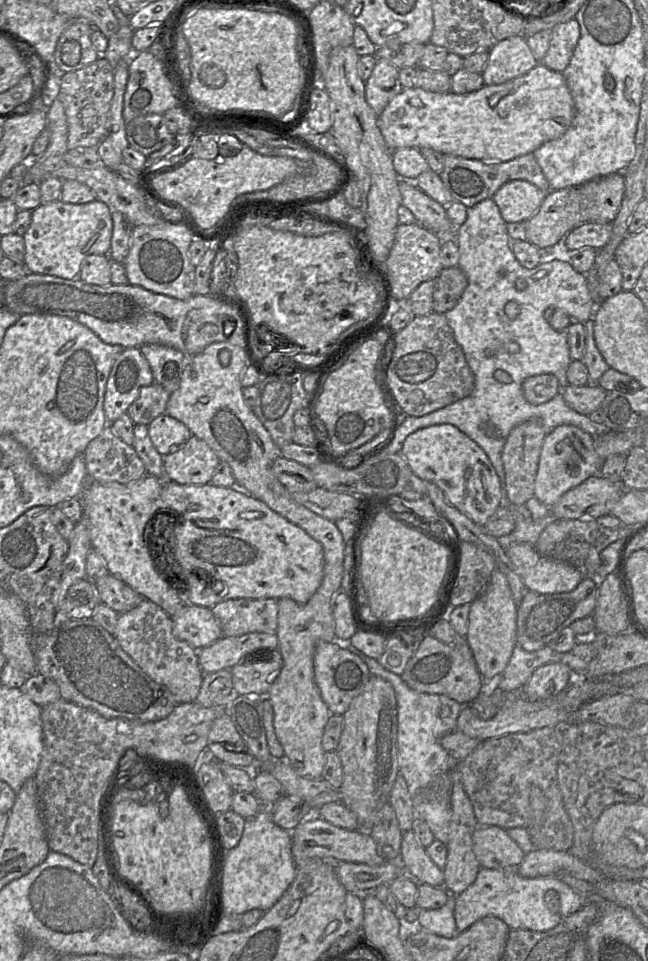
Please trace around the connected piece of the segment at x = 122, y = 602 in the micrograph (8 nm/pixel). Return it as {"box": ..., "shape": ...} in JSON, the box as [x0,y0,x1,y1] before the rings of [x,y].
{"box":[94,574,145,614],"shape":[[[107,574],[96,580],[94,586],[100,602],[110,607],[118,614],[132,610],[142,599],[145,599],[112,574]]]}

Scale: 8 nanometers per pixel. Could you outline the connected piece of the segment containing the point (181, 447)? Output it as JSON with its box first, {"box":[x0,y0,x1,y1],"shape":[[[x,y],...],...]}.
{"box":[163,435,220,485],"shape":[[[194,435],[184,444],[174,444],[171,446],[170,453],[163,456],[166,479],[184,485],[211,483],[212,476],[219,462],[220,459],[211,447],[205,441]]]}

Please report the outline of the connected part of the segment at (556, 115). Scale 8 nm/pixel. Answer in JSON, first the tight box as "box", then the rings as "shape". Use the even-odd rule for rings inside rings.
{"box":[377,63,574,162],"shape":[[[538,63],[522,76],[502,84],[483,85],[467,94],[403,88],[377,117],[377,125],[391,150],[431,148],[482,162],[506,162],[562,136],[574,115],[574,101],[563,73]]]}

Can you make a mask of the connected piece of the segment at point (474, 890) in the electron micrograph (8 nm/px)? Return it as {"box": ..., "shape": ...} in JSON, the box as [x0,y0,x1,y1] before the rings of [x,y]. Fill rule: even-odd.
{"box":[418,867,584,938],"shape":[[[481,867],[478,871],[477,877],[474,880],[474,882],[464,892],[462,892],[458,895],[451,894],[449,896],[447,902],[441,908],[420,909],[420,913],[418,916],[418,927],[420,927],[426,931],[429,931],[431,933],[434,933],[438,936],[442,936],[445,938],[455,938],[458,936],[458,934],[460,932],[465,931],[473,923],[480,920],[481,918],[486,917],[486,916],[495,916],[495,917],[498,917],[501,920],[503,920],[510,929],[527,929],[527,930],[536,931],[536,932],[543,932],[543,931],[547,931],[547,930],[550,930],[550,929],[556,927],[563,919],[565,919],[569,915],[571,915],[574,912],[576,912],[577,910],[579,910],[583,905],[584,905],[583,898],[576,891],[574,891],[569,885],[565,884],[564,882],[562,882],[561,880],[559,880],[557,878],[554,878],[554,877],[525,878],[518,873],[517,867],[505,867],[503,869],[489,869],[489,868]],[[549,890],[555,891],[557,893],[557,895],[554,895],[554,896],[557,896],[557,900],[558,900],[557,911],[553,911],[546,905],[544,897],[545,897],[545,894],[547,893],[547,891],[549,891]]]}

